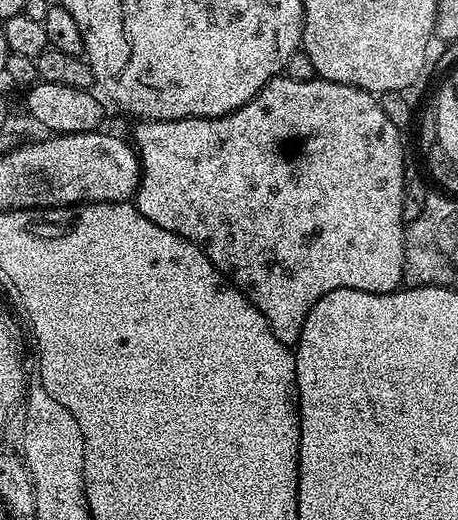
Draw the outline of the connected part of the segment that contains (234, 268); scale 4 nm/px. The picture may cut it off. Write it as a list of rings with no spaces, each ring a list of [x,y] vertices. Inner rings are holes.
[[[282,75],[273,77],[259,91],[259,95],[255,95],[255,99],[251,99],[234,113],[222,117],[188,117],[170,121],[138,120],[134,125],[137,126],[133,129],[131,141],[136,148],[137,158],[141,161],[141,182],[135,194],[137,210],[149,217],[151,223],[163,227],[163,231],[177,233],[184,241],[199,245],[209,256],[213,266],[225,274],[262,313],[275,339],[279,339],[284,345],[296,346],[311,307],[315,307],[315,303],[323,299],[323,295],[336,289],[391,293],[404,282],[405,225],[401,212],[407,171],[405,149],[401,146],[403,133],[395,127],[395,123],[391,123],[391,119],[387,119],[380,100],[374,94],[343,83],[320,79],[300,81]]]

